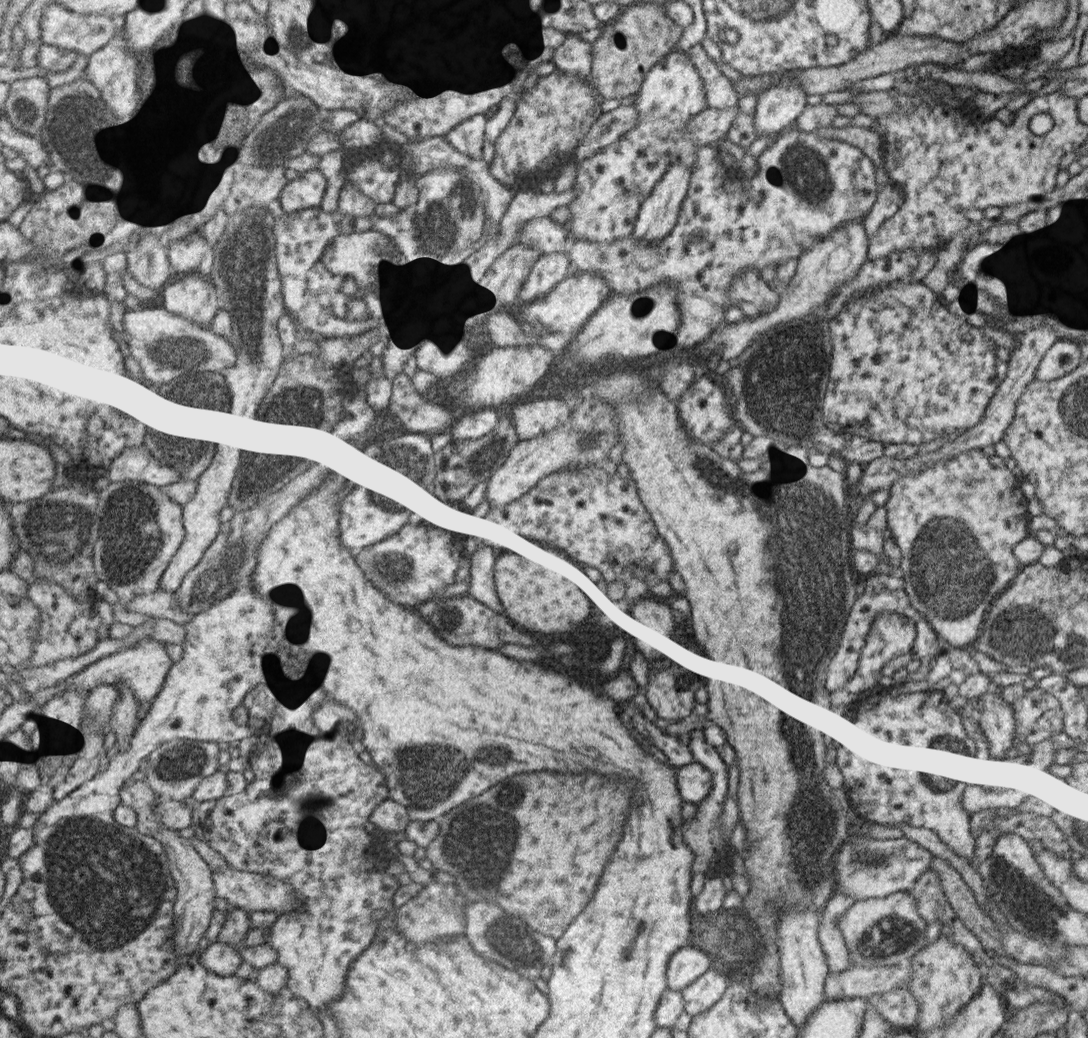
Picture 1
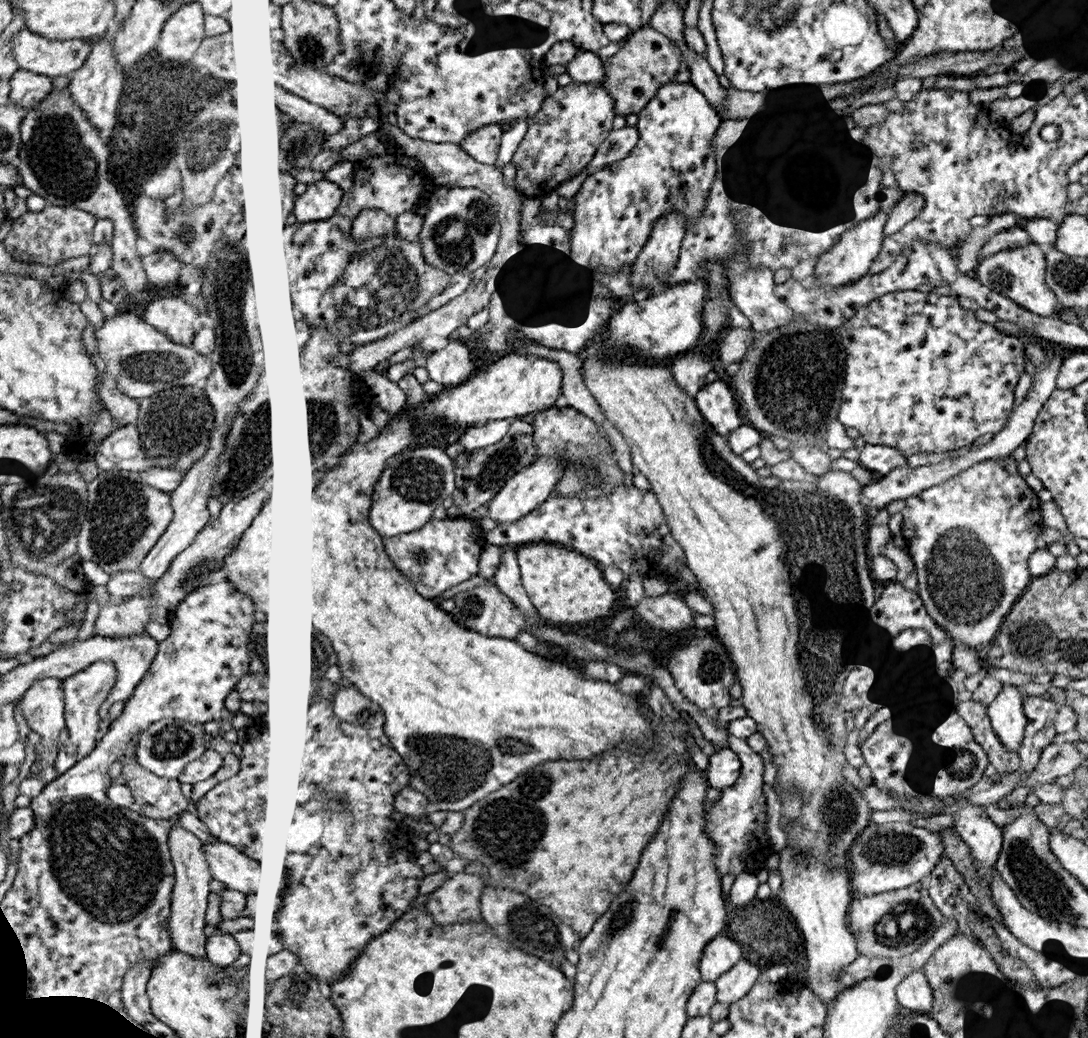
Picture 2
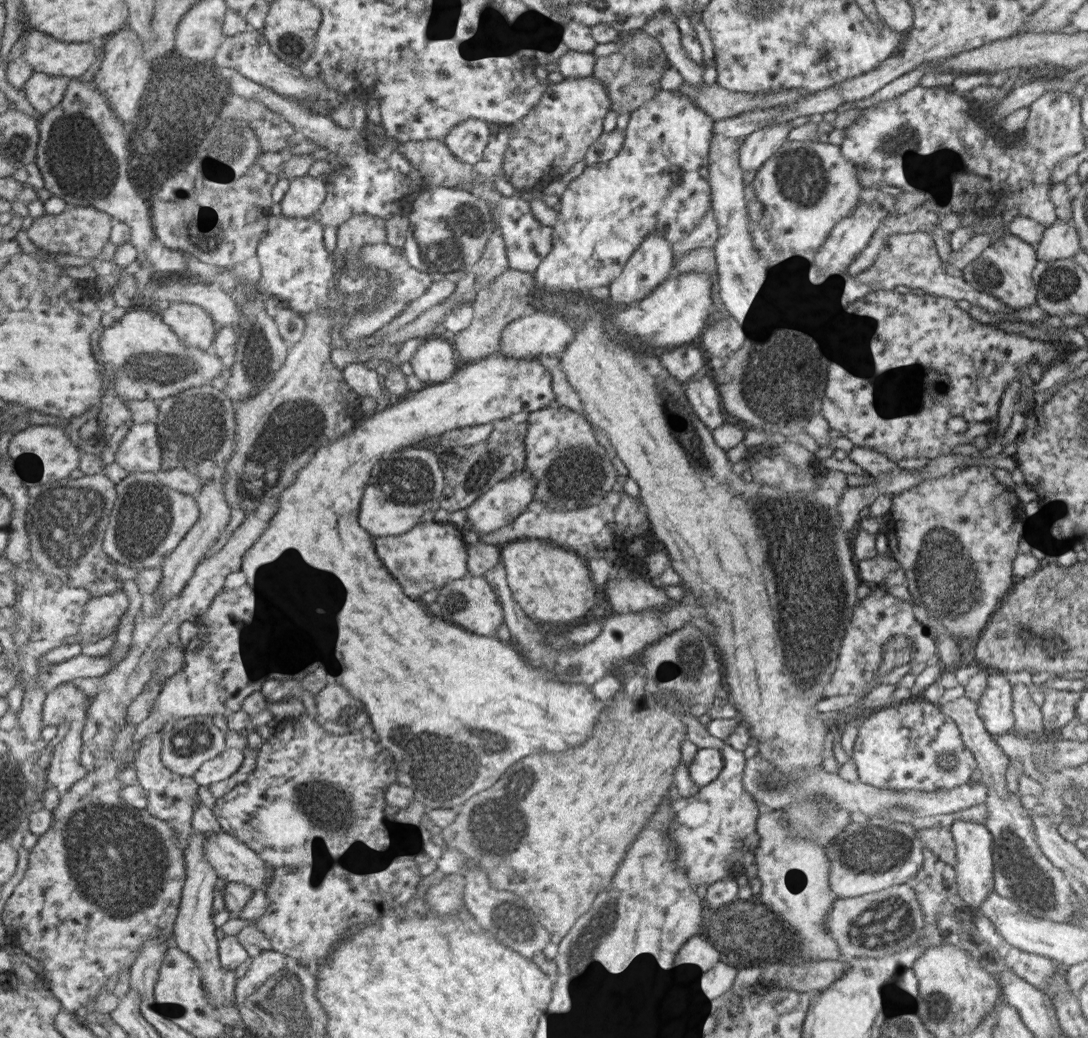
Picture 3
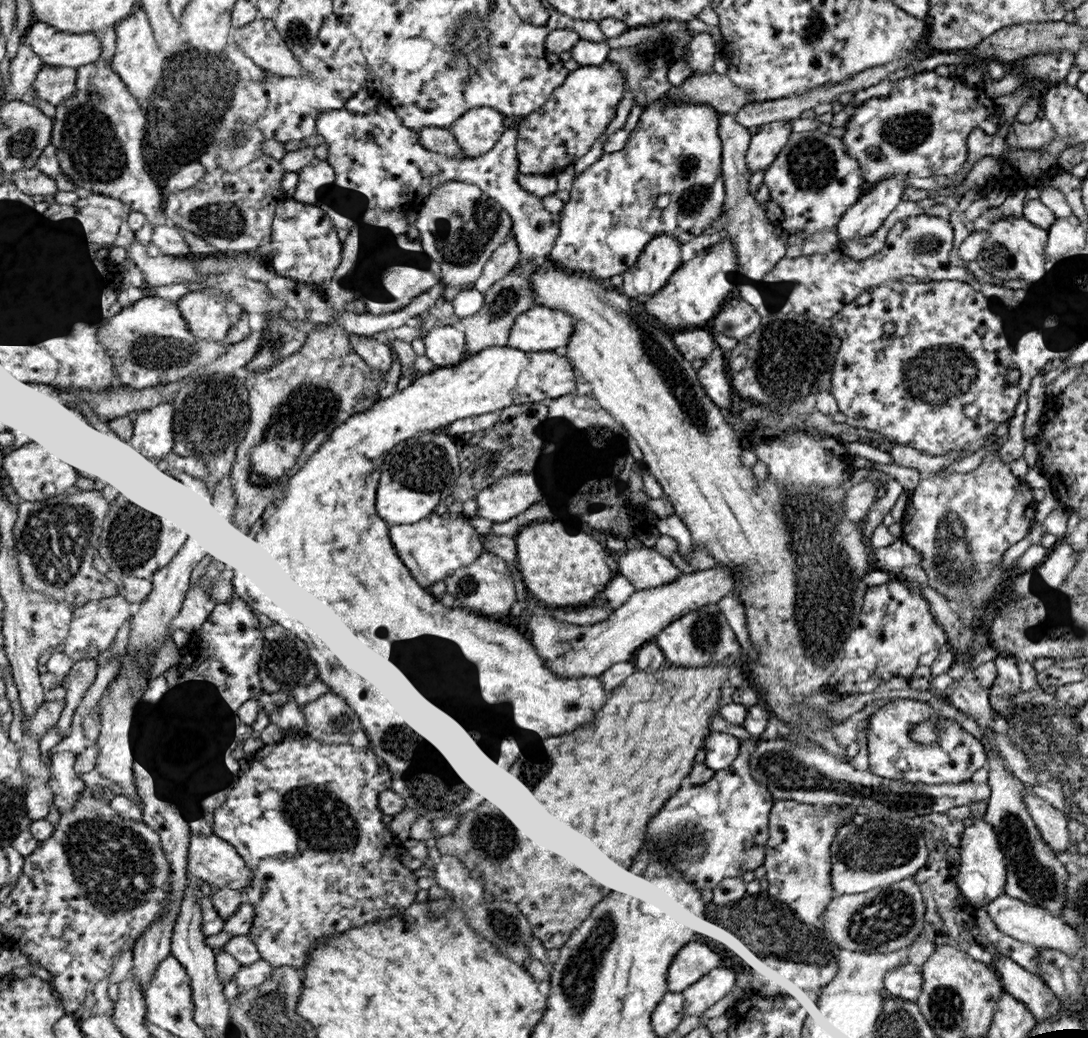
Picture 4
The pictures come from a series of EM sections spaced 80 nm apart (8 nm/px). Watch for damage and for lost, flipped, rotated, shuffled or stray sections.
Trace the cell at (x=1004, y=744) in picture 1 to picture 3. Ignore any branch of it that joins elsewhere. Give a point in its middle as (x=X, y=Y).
(x=996, y=709)

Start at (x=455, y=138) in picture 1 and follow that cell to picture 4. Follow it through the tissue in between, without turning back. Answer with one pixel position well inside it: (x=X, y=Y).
(x=478, y=132)

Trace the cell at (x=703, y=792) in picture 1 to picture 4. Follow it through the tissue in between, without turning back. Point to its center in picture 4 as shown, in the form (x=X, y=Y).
(x=721, y=750)

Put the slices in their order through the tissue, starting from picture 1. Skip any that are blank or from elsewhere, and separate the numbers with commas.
1, 2, 3, 4

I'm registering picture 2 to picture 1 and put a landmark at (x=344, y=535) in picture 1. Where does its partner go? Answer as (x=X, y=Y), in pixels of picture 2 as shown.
(x=367, y=523)

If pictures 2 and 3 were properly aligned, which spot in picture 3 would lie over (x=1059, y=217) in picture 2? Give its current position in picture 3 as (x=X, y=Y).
(x=1044, y=217)

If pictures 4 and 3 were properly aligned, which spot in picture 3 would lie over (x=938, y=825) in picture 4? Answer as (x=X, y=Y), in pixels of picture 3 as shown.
(x=933, y=831)

